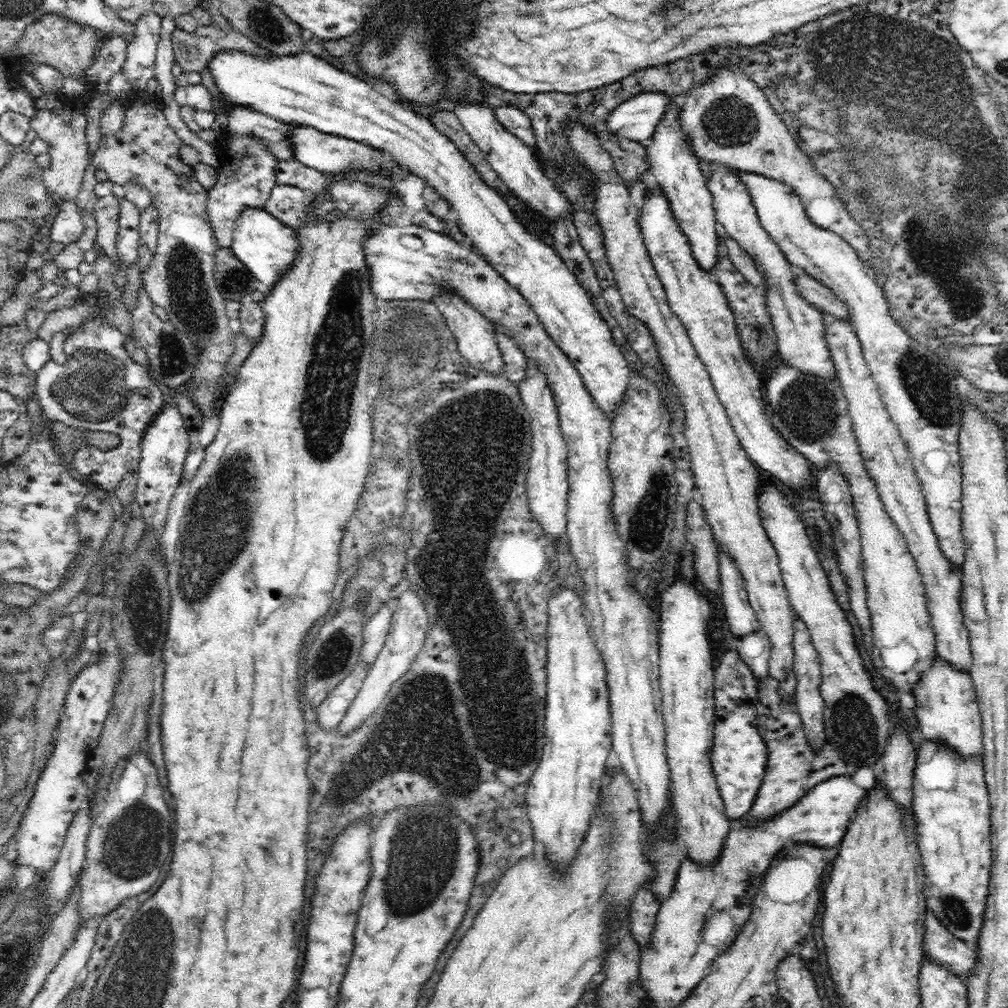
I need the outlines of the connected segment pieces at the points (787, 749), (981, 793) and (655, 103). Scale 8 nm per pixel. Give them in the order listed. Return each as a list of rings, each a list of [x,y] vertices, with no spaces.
[[[768,676],[757,686],[757,728],[768,748],[768,764],[766,764],[764,782],[746,815],[746,822],[765,819],[784,809],[789,809],[816,784],[848,774],[846,762],[829,743],[821,749],[816,749],[811,744],[795,700],[788,703],[778,693],[776,678]]]
[[[923,739],[917,749],[913,790],[912,813],[924,867],[927,908],[955,937],[976,944],[992,864],[991,806],[982,756],[964,756],[950,746]]]
[[[666,93],[637,94],[610,112],[608,129],[620,138],[648,143],[670,102],[672,97]]]

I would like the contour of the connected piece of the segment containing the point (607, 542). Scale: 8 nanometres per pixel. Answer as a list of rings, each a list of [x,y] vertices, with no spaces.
[[[380,224],[367,236],[364,244],[365,258],[368,264],[370,285],[376,299],[385,301],[410,300],[410,302],[434,301],[445,293],[458,293],[468,305],[480,311],[495,330],[501,328],[509,334],[520,347],[523,355],[536,363],[536,367],[544,373],[548,388],[552,391],[553,401],[559,416],[559,425],[568,449],[568,512],[567,513],[567,538],[569,539],[569,552],[574,557],[577,571],[583,582],[583,601],[586,610],[591,614],[592,635],[596,641],[597,649],[603,658],[609,701],[611,711],[611,734],[614,752],[620,759],[620,770],[632,785],[636,788],[636,801],[640,805],[644,827],[648,829],[650,840],[647,843],[646,857],[652,861],[656,876],[649,883],[654,897],[662,902],[671,895],[675,885],[676,875],[683,858],[687,856],[683,845],[678,838],[663,840],[657,832],[659,820],[663,812],[672,805],[671,770],[667,763],[665,727],[663,718],[663,702],[659,685],[659,620],[658,614],[648,603],[648,597],[640,594],[634,587],[634,578],[639,574],[628,565],[628,551],[626,541],[618,537],[618,527],[612,515],[612,477],[608,469],[608,452],[611,441],[612,421],[600,405],[594,401],[594,397],[586,389],[579,371],[573,366],[572,361],[564,354],[564,351],[556,345],[554,340],[546,332],[538,315],[526,302],[526,299],[518,293],[518,289],[508,284],[488,262],[473,252],[467,242],[457,242],[451,235],[432,232],[420,225],[408,225],[398,227],[394,225]]]

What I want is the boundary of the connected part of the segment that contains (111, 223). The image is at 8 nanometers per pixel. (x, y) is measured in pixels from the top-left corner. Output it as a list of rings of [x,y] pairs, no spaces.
[[[113,193],[99,197],[92,212],[97,224],[96,246],[99,246],[113,261],[118,260],[116,236],[118,236],[120,200],[122,197],[118,198]]]

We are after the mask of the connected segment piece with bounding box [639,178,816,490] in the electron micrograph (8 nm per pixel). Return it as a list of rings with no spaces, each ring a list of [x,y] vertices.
[[[650,178],[648,187],[639,212],[640,231],[646,251],[650,254],[654,271],[660,277],[670,309],[685,325],[698,358],[706,366],[741,447],[755,466],[770,472],[782,484],[800,490],[809,487],[812,489],[816,475],[810,469],[811,462],[777,433],[767,417],[766,402],[763,399],[764,384],[760,382],[762,378],[756,376],[756,372],[744,358],[737,324],[720,283],[713,279],[712,273],[700,269],[696,263],[688,238],[682,233],[670,209],[666,193]]]

